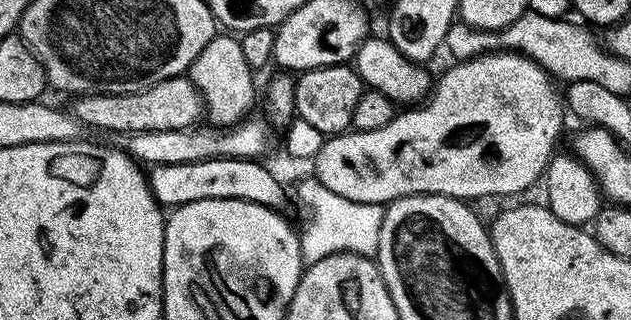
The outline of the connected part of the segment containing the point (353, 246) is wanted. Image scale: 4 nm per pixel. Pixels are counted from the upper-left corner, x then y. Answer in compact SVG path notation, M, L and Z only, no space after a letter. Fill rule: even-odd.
M315 176L302 180L296 197L306 211L306 223L299 239L303 266L310 266L330 255L349 253L375 258L379 249L380 227L385 208L378 203L354 202L324 186Z

